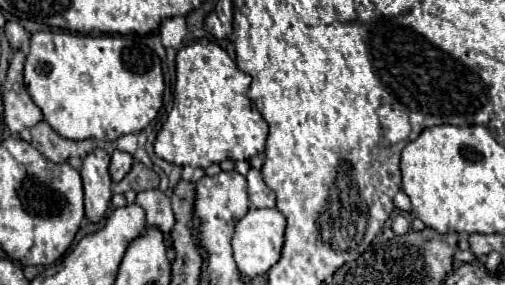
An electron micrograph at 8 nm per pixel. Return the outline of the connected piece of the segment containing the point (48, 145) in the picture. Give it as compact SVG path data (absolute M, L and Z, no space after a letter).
M39 121L35 127L31 127L33 141L31 145L49 161L53 163L65 163L69 157L85 157L89 151L97 147L95 139L81 139L81 141L71 141L55 133L49 123Z

